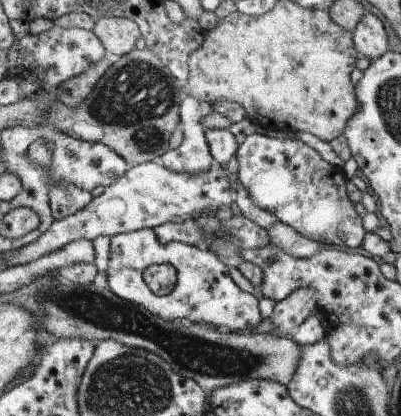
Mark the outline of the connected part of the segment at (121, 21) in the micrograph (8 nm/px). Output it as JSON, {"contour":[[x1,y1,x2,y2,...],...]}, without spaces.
{"contour":[[107,16,96,20,92,29,104,43,104,48,111,58,120,58,135,49,140,27,127,17]]}

